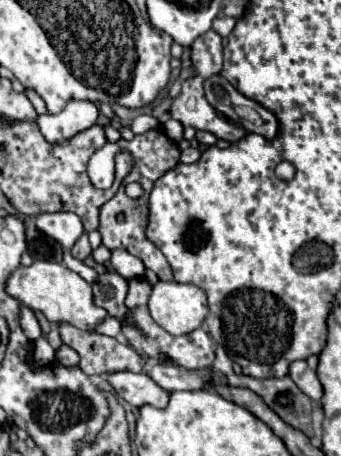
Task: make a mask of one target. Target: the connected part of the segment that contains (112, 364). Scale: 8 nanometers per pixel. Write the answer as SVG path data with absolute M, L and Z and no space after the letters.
M58 324L58 332L70 348L80 354L80 368L84 374L112 374L120 370L140 372L142 370L142 356L132 350L132 346L118 342L116 338L102 336L98 332L84 332L74 328L72 324Z

